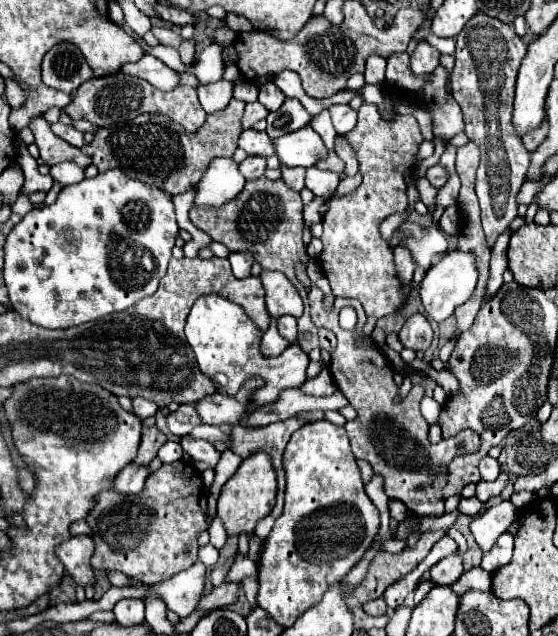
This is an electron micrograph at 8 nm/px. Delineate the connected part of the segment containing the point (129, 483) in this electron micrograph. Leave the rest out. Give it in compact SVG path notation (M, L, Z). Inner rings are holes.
M128 464L124 470L118 472L118 476L114 478L114 486L112 490L114 492L120 492L120 494L138 494L142 492L144 488L144 480L148 478L148 468L136 468L134 464Z

